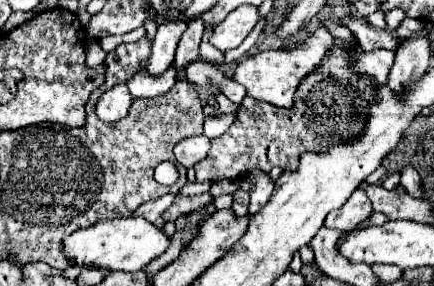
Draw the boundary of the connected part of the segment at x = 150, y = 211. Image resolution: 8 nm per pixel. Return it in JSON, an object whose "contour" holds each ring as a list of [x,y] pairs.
{"contour":[[[169,193],[169,195],[163,195],[163,197],[159,197],[159,199],[155,199],[155,201],[147,201],[147,203],[143,203],[133,215],[147,217],[147,219],[153,223],[153,221],[159,219],[161,213],[173,203],[173,199],[175,199],[175,195]]]}

